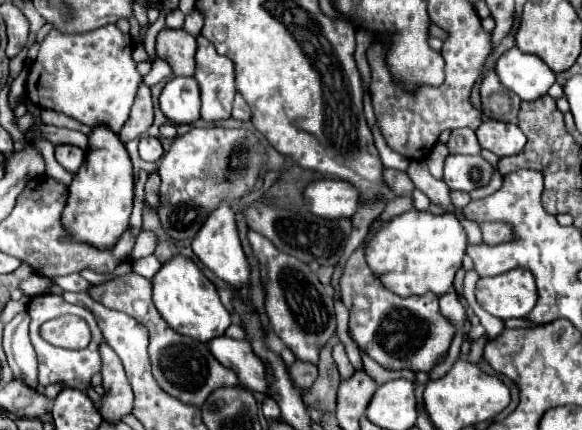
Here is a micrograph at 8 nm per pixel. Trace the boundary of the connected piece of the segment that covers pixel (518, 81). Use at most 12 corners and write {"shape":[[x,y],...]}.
{"shape":[[516,46],[498,58],[500,82],[522,100],[556,82],[536,54]]}

